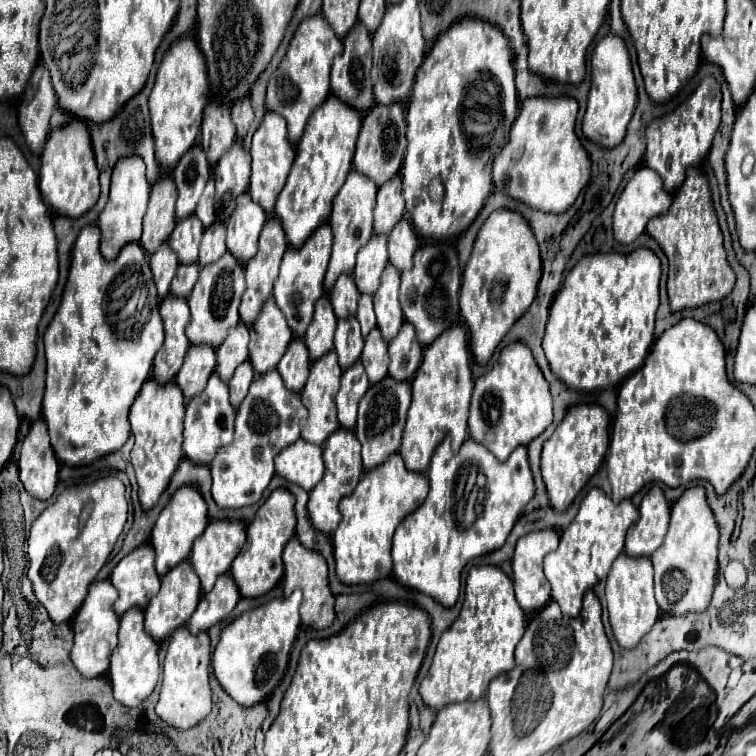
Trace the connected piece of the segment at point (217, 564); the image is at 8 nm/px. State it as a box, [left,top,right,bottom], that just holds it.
[189,521,245,593]

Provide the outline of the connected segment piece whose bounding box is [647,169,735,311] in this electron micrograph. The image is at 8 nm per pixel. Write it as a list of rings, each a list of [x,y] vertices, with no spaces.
[[[687,169],[683,185],[673,197],[673,205],[667,213],[657,215],[647,223],[647,233],[661,245],[669,259],[667,291],[673,311],[719,301],[735,287],[735,273],[727,263],[721,227],[711,205],[709,183],[701,171]]]

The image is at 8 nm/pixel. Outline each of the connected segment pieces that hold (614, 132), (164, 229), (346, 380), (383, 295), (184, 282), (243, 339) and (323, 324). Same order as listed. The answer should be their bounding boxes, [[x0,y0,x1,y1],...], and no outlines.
[[583,33,637,147],[141,177,177,253],[335,361,369,429],[373,263,403,341],[171,263,199,297],[217,323,249,381],[305,297,337,361]]

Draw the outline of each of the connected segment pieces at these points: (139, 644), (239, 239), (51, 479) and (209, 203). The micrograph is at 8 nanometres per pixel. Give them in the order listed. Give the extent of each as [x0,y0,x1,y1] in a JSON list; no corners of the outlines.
[[109,607,159,707],[227,193,267,263],[19,419,59,501],[195,179,215,227]]

